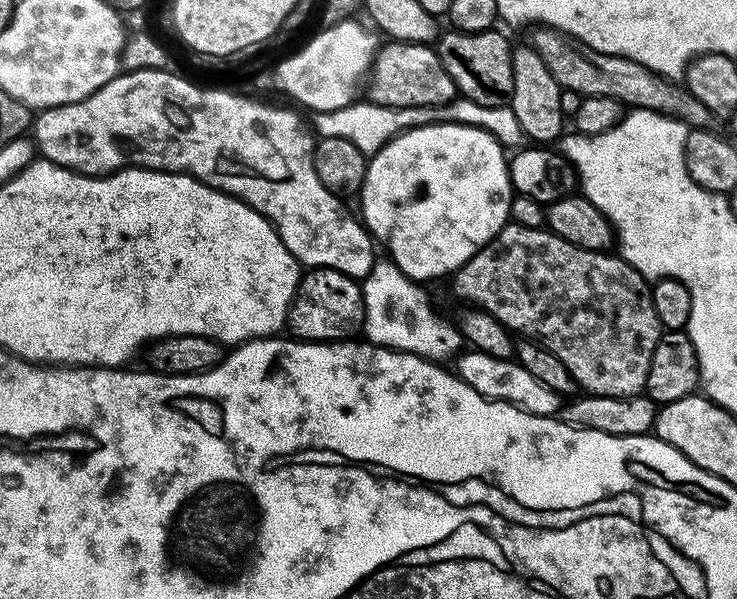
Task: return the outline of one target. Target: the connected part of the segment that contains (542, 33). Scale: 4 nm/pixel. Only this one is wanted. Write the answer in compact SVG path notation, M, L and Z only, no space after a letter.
M536 26L531 29L531 32L531 48L538 54L538 58L542 58L542 62L546 62L546 70L550 70L550 74L554 74L554 82L558 82L561 89L574 91L580 97L614 98L621 106L660 112L664 116L683 120L692 130L704 130L711 125L708 123L713 123L712 112L706 110L706 106L702 106L702 102L698 102L698 98L691 96L679 83L650 71L646 66L642 66L630 58L602 54L598 50L586 46L575 36L559 32L557 28Z

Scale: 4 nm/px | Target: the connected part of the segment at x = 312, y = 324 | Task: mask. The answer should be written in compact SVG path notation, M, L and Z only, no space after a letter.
M313 268L301 275L286 321L287 331L292 331L289 333L295 339L313 344L330 344L353 339L363 326L363 290L353 277L333 268Z

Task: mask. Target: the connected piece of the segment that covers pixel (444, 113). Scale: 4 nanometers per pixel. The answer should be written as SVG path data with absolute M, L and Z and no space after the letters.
M463 98L451 100L441 108L434 106L418 106L417 108L395 108L394 106L378 106L371 102L353 102L341 109L317 112L310 120L311 127L317 137L344 138L352 142L354 146L367 158L381 152L395 136L401 136L403 132L409 132L412 128L421 128L427 124L469 124L471 128L481 128L491 134L499 144L511 146L522 140L522 133L518 122L506 118L504 108L491 108L490 106L478 106L478 102L470 102Z

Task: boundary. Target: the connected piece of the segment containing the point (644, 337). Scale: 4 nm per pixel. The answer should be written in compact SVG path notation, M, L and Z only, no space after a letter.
M509 222L454 273L450 283L453 294L465 300L468 306L475 305L479 311L490 313L517 337L534 340L550 350L550 354L557 356L562 366L570 370L577 389L587 395L626 398L644 392L650 358L654 358L654 346L658 346L662 329L654 311L649 281L619 254L574 246L574 242L558 238L558 234L549 232L547 227L531 228Z

